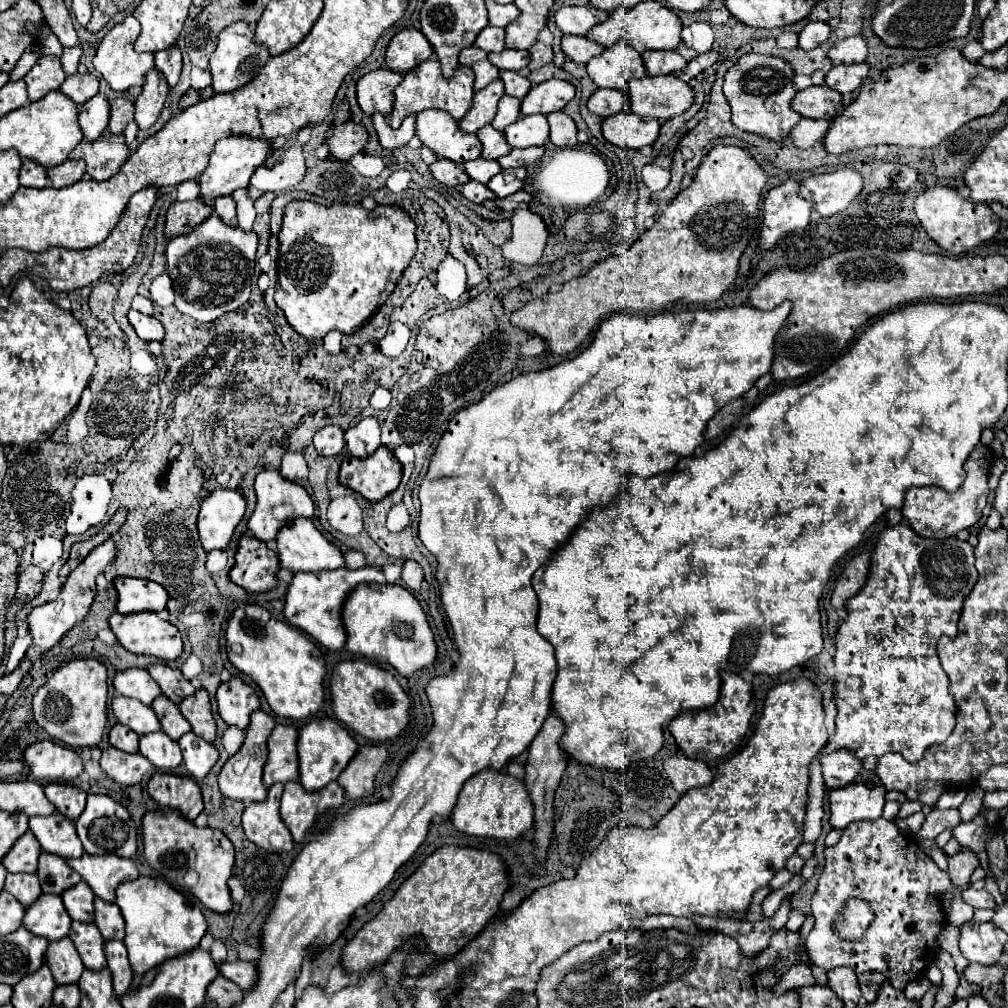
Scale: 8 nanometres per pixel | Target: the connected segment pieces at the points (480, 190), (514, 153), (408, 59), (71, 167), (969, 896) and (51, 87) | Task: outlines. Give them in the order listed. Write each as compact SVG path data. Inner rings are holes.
M469 181L469 183L461 185L461 187L457 187L457 191L459 191L465 199L469 199L471 203L483 203L485 199L495 199L495 193L491 193L491 191L487 189L487 185L477 183L477 181Z
M527 147L527 149L511 149L509 155L499 157L499 165L501 169L509 169L509 167L529 167L535 161L539 161L545 153L545 147Z
M403 29L391 39L387 47L385 67L395 73L407 73L419 63L427 61L431 53L433 49L419 29Z
M71 159L47 169L47 177L51 179L51 185L55 189L63 189L63 187L69 187L69 185L81 181L83 173L85 173L83 161L71 161Z
M967 887L961 891L961 897L967 905L975 907L975 909L995 909L997 903L993 899L993 895L985 889L973 889L973 887Z
M39 57L39 61L25 75L29 101L39 101L49 91L55 91L65 81L65 73L61 69L61 61L57 57Z

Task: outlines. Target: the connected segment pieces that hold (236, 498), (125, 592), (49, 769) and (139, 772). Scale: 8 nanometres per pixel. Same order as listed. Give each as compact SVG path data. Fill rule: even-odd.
M215 489L199 509L197 531L201 547L209 553L213 549L225 549L235 527L245 513L245 499L235 489Z
M115 577L113 581L117 589L117 611L121 615L131 615L139 611L163 611L169 595L155 581L147 579L131 579L131 577Z
M37 741L23 751L35 779L63 779L71 781L81 775L83 761L77 751L61 747L53 741Z
M107 747L101 755L101 769L121 785L135 785L153 769L153 765L141 753L123 753Z

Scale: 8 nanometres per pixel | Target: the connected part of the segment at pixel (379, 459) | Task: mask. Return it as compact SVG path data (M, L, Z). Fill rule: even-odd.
M379 447L373 455L365 459L347 457L341 463L339 471L339 483L351 487L367 501L381 501L383 495L389 495L397 489L399 481L401 463L387 447Z

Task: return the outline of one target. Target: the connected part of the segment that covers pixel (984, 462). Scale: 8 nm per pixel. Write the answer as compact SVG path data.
M979 443L965 461L967 477L965 477L963 485L953 493L947 493L939 487L911 487L911 489L907 489L905 505L901 509L907 525L911 525L911 529L915 529L915 533L919 533L921 537L945 539L945 537L953 537L959 531L969 529L971 525L979 523L979 519L983 517L983 507L987 505L987 495L989 495L987 477L989 477L991 459L993 459L991 449Z

